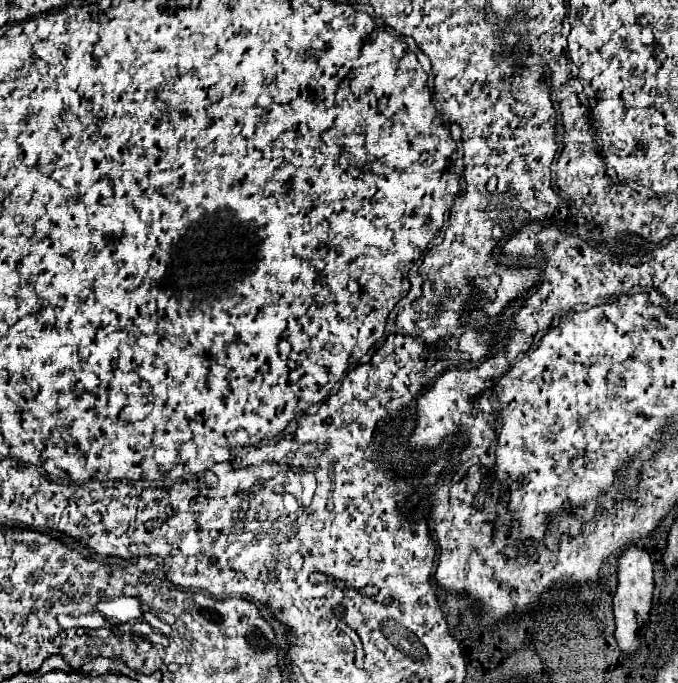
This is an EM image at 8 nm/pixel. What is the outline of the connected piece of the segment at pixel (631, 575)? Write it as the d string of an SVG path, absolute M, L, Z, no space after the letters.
M632 545L618 557L618 587L614 593L614 621L616 621L616 641L624 653L634 653L642 639L638 635L640 621L648 619L650 605L652 605L652 591L654 591L654 575L652 575L652 561L644 547Z

